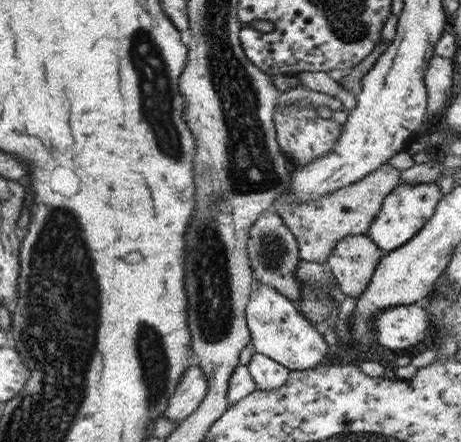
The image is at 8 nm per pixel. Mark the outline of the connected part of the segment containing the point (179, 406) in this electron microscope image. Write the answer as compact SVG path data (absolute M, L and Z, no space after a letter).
M189 366L181 373L176 389L167 399L163 416L173 423L185 419L201 403L207 391L205 374L199 366Z

